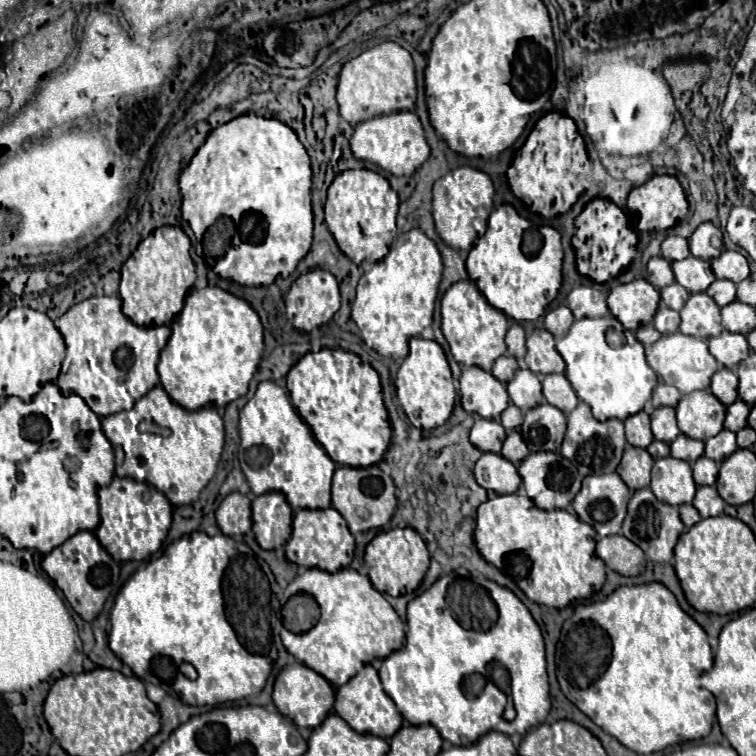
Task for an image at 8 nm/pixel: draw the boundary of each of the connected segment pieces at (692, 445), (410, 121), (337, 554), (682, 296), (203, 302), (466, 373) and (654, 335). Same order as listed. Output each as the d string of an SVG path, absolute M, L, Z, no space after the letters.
M678 435L672 443L670 443L670 455L676 457L676 459L682 459L682 461L688 461L690 465L704 455L704 443L702 441L696 441L696 439L690 439L686 435Z
M414 111L380 115L380 117L358 123L354 127L354 135L350 139L350 149L356 159L380 165L384 171L388 171L392 175L412 175L430 155L430 147L426 143L424 129Z
M300 509L294 515L292 537L286 543L286 557L290 563L300 567L318 567L328 573L336 573L350 565L354 557L354 537L344 517L334 509Z
M672 283L672 285L668 285L668 287L664 287L664 289L660 291L660 297L662 297L662 301L664 301L670 309L680 311L682 305L686 303L686 299L688 299L688 291L686 291L682 285Z
M220 287L192 289L170 331L168 343L160 353L158 375L172 401L188 411L196 411L210 405L226 407L230 401L246 395L264 343L260 317L244 299Z
M480 367L462 369L460 401L468 413L476 413L486 419L498 419L500 413L510 405L504 383Z
M646 325L646 327L642 327L642 329L636 331L636 337L638 337L640 343L644 343L644 345L652 345L652 343L658 341L662 335L660 335L652 325Z

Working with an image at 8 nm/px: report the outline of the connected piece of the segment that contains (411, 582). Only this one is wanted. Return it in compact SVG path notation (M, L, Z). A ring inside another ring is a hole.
M412 527L388 529L388 531L376 535L368 543L368 547L365 547L364 563L370 569L368 575L370 575L372 585L380 593L398 597L398 595L412 593L420 585L420 581L424 579L424 575L430 567L430 553L428 553L428 547L426 547L424 539Z

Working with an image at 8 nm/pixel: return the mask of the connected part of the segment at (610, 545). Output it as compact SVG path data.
M608 535L596 543L596 555L616 573L636 577L646 569L646 557L638 545L624 535Z

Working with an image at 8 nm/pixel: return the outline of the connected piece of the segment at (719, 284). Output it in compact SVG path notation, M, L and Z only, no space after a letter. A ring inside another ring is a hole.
M716 279L708 291L706 291L720 307L736 301L736 285L732 281L722 281L722 279Z

